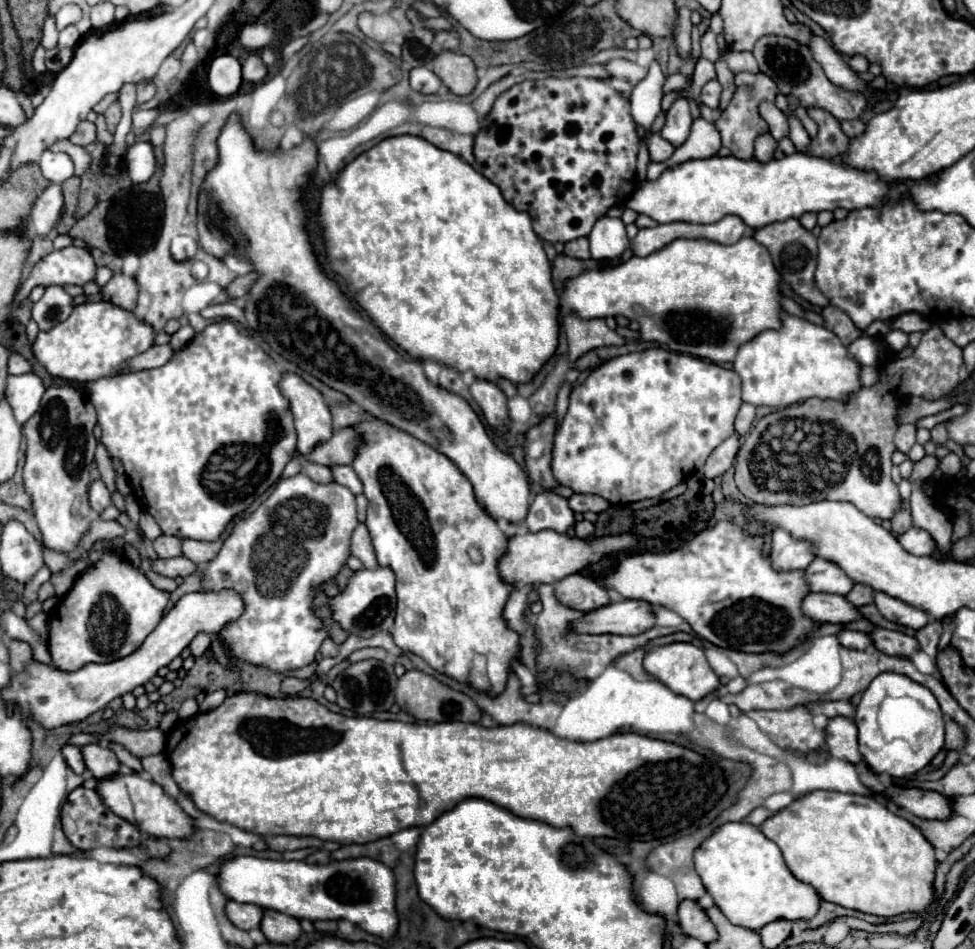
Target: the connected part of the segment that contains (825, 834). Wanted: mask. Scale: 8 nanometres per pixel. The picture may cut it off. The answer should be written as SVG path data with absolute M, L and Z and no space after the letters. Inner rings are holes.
M809 791L765 819L761 831L777 843L793 877L811 885L823 901L881 917L923 911L933 901L931 885L937 859L931 843L913 823L893 813L877 797L839 791Z

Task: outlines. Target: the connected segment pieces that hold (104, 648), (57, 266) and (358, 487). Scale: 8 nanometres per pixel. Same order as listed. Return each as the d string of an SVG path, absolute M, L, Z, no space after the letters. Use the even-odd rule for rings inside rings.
M103 549L101 557L89 563L79 573L69 593L65 593L63 599L59 599L59 603L49 613L47 645L53 665L65 671L77 671L85 663L111 663L131 655L145 641L145 637L157 627L167 609L167 603L169 593L153 587L141 569L133 567L121 553Z
M65 247L43 257L31 271L31 275L21 285L17 299L29 297L31 289L37 285L85 285L95 279L97 265L87 249Z
M337 465L337 467L331 467L331 471L333 471L333 479L335 479L337 483L345 485L345 487L351 489L355 495L363 493L363 485L361 485L361 481L359 481L359 477L355 475L355 471L353 471L351 465Z

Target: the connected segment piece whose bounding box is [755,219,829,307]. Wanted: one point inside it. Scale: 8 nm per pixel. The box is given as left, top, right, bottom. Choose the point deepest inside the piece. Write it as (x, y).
(793, 249)

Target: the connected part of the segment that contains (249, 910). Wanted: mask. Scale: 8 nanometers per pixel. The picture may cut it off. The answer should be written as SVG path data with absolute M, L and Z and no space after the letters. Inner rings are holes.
M227 901L225 905L225 913L229 917L229 921L243 929L243 931L251 931L251 929L259 929L261 925L261 917L263 917L263 909L257 905L247 905L247 903L237 903L237 901Z

